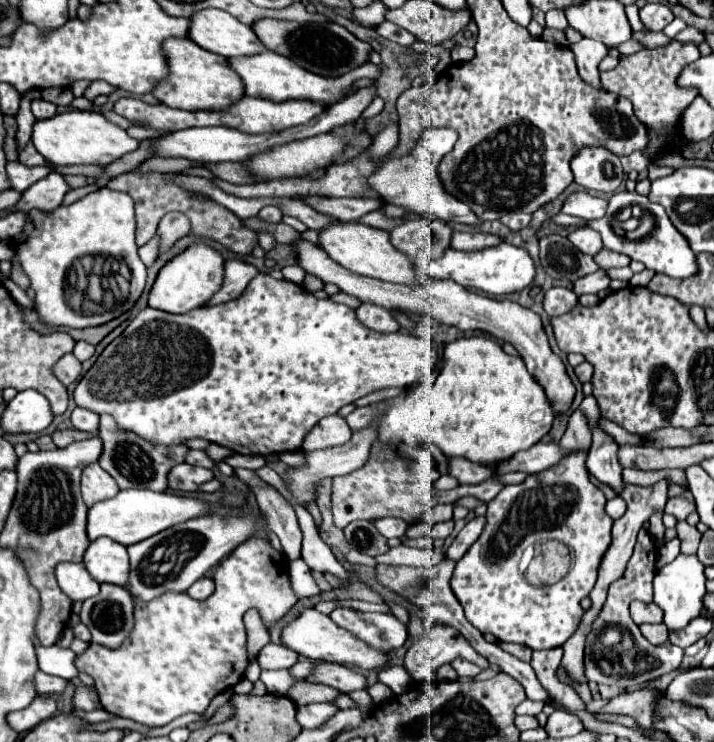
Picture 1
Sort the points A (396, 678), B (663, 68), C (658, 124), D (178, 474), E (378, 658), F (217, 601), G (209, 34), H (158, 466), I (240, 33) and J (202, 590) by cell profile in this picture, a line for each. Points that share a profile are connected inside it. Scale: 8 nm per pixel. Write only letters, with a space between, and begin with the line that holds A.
A
B C
D
E
F
G I
H
J

